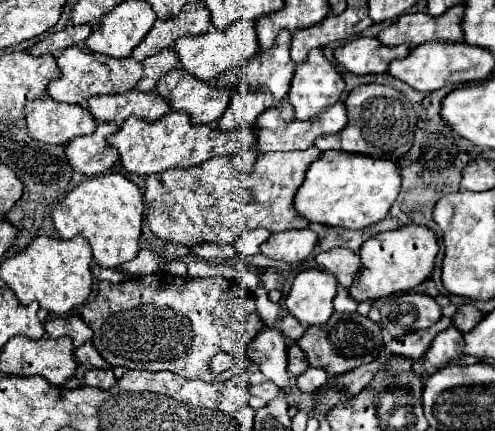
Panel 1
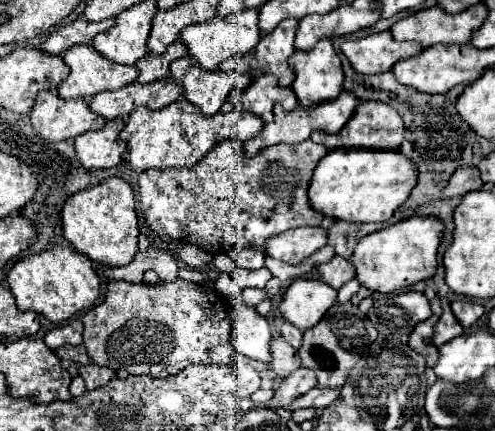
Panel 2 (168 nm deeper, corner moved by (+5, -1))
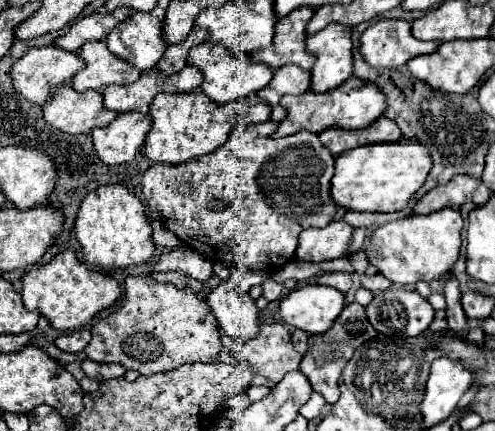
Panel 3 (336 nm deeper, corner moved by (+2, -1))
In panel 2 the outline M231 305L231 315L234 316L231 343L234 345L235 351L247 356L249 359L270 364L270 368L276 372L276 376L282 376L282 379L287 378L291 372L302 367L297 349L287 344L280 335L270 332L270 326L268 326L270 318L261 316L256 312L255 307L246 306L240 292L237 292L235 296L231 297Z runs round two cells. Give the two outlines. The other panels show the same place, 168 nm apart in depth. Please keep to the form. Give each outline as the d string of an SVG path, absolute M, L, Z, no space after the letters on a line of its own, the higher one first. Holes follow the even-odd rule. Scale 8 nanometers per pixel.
M241 293L231 297L231 315L234 316L234 328L231 343L235 351L249 359L270 364L271 340L275 332L270 332L270 318L261 316L255 307L244 304Z
M274 335L271 340L271 362L270 368L276 372L276 376L287 378L291 372L302 367L298 357L297 349L287 344L280 335Z

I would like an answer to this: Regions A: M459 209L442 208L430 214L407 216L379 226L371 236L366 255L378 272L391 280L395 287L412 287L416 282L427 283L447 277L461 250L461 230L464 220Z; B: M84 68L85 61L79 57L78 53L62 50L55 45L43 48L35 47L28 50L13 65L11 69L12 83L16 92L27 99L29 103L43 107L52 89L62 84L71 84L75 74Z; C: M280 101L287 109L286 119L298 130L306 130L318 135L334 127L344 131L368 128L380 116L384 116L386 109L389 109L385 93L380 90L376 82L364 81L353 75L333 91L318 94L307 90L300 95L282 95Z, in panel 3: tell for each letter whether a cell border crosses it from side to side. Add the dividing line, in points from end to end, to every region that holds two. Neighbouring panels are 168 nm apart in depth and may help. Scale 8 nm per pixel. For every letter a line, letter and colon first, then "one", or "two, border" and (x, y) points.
A: one
B: one
C: one

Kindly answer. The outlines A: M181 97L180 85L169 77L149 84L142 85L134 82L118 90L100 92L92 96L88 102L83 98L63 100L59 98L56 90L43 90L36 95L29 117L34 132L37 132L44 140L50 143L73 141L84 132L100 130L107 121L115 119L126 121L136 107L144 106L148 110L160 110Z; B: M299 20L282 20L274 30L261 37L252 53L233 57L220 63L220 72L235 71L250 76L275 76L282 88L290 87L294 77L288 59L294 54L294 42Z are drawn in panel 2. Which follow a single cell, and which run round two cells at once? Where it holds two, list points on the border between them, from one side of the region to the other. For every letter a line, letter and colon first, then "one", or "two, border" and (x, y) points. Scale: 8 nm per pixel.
A: two, border (88, 102), (88, 106), (93, 111), (107, 120)
B: one

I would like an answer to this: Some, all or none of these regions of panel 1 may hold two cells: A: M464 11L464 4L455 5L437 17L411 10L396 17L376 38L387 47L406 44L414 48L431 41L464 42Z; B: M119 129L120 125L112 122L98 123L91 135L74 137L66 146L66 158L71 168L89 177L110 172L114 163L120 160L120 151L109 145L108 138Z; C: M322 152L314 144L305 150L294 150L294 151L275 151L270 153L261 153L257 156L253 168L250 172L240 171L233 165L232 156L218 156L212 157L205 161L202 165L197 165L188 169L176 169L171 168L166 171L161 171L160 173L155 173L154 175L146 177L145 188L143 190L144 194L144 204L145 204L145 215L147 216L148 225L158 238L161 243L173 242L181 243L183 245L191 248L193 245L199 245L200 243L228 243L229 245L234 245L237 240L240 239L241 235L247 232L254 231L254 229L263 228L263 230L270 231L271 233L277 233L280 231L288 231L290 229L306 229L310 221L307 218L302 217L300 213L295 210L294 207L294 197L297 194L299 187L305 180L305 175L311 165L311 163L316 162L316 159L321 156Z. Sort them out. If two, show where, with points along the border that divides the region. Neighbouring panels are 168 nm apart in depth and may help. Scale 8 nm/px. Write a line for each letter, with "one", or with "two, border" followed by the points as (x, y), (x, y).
A: one
B: one
C: one

